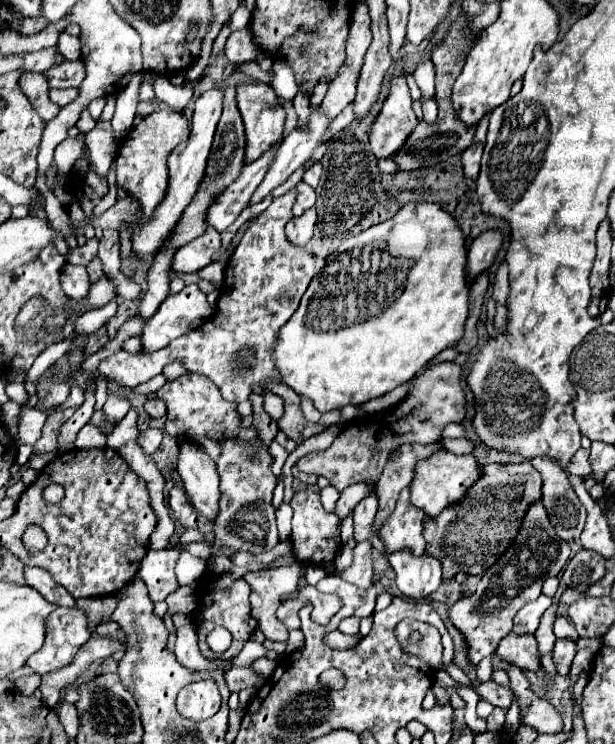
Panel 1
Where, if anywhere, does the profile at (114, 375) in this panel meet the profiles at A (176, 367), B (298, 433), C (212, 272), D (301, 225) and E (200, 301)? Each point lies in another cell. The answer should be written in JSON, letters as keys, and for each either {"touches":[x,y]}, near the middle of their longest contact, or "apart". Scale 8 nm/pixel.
{"A":{"touches":[172,362]},"B":{"touches":[269,380]},"C":{"touches":[223,278]},"D":{"touches":[288,239]},"E":{"touches":[164,346]}}

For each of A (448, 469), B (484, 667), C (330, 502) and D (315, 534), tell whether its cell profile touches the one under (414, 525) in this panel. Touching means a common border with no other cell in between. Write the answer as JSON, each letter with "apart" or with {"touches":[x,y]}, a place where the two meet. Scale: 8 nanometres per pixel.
{"A":{"touches":[413,504]},"B":"apart","C":"apart","D":"apart"}

